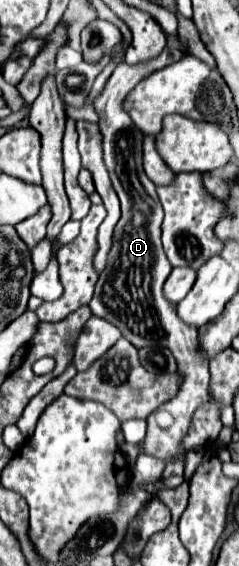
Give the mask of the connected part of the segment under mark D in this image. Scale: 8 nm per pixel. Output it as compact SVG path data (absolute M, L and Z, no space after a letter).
M164 48L160 56L140 62L136 66L126 66L126 62L118 64L110 80L106 82L104 92L96 98L94 106L100 114L100 132L104 136L104 162L110 172L110 180L114 184L114 190L122 202L122 218L118 220L114 228L114 238L112 238L112 248L108 252L108 262L104 270L98 276L96 282L96 292L92 302L88 304L92 314L98 318L108 320L114 324L126 340L130 340L136 348L152 346L152 340L156 344L166 346L178 364L180 372L180 388L176 398L166 402L164 406L158 406L150 416L148 416L148 434L142 444L142 450L168 460L164 478L168 476L182 476L184 474L184 454L186 450L182 448L182 438L192 422L192 412L202 404L210 401L208 394L208 382L210 382L210 372L208 372L208 360L200 352L200 342L198 342L198 330L184 326L180 318L176 318L176 306L170 304L164 294L162 286L172 270L160 242L160 224L164 218L162 204L156 194L156 186L152 180L146 178L142 170L142 142L144 134L134 126L130 116L122 110L122 100L126 98L128 92L134 90L134 86L150 76L152 72L174 64L176 60L182 58L182 52L178 48Z

